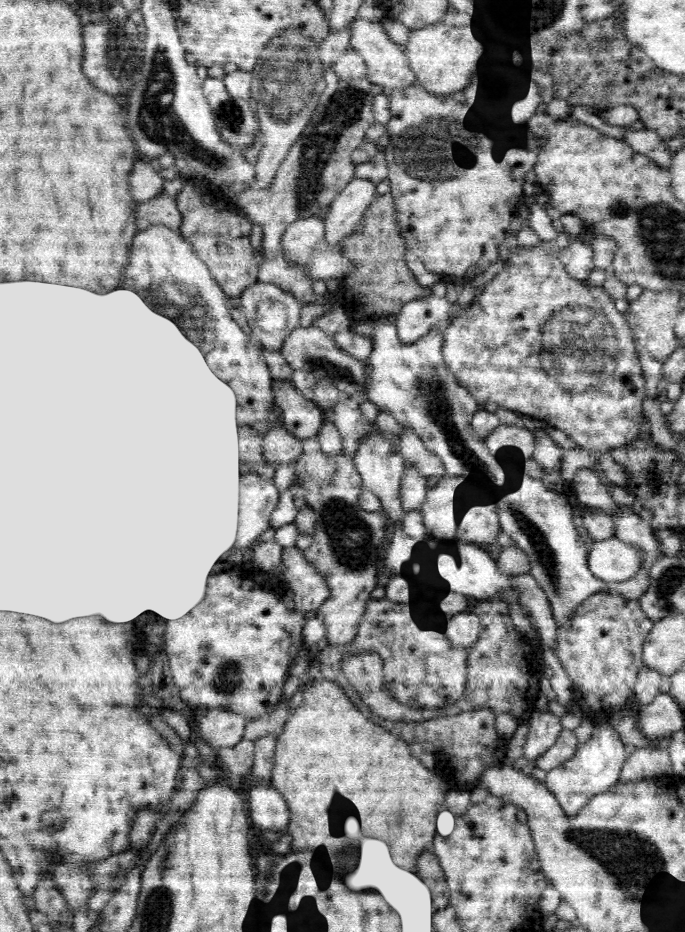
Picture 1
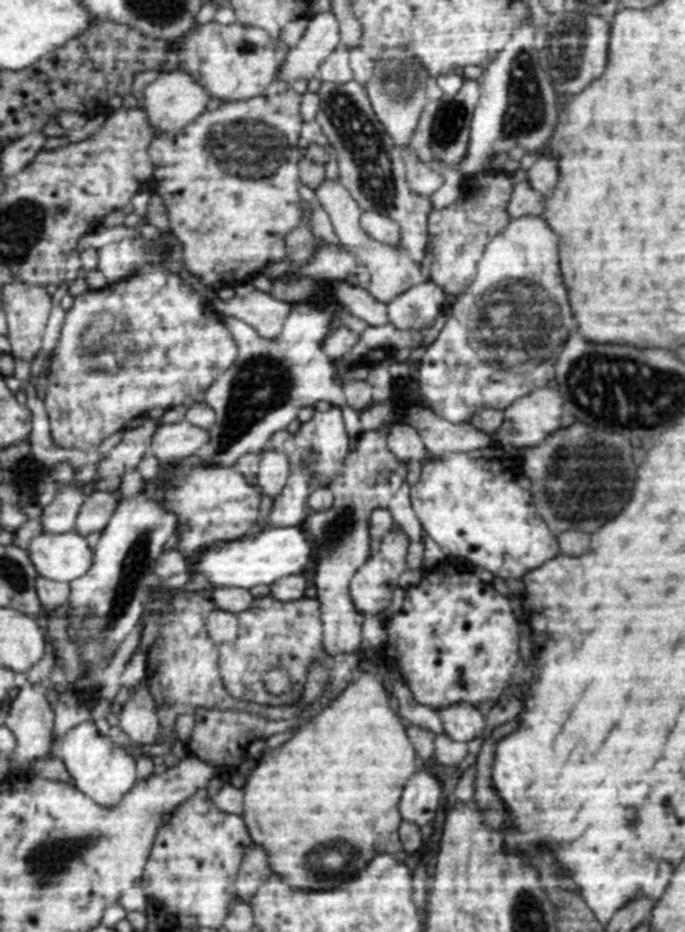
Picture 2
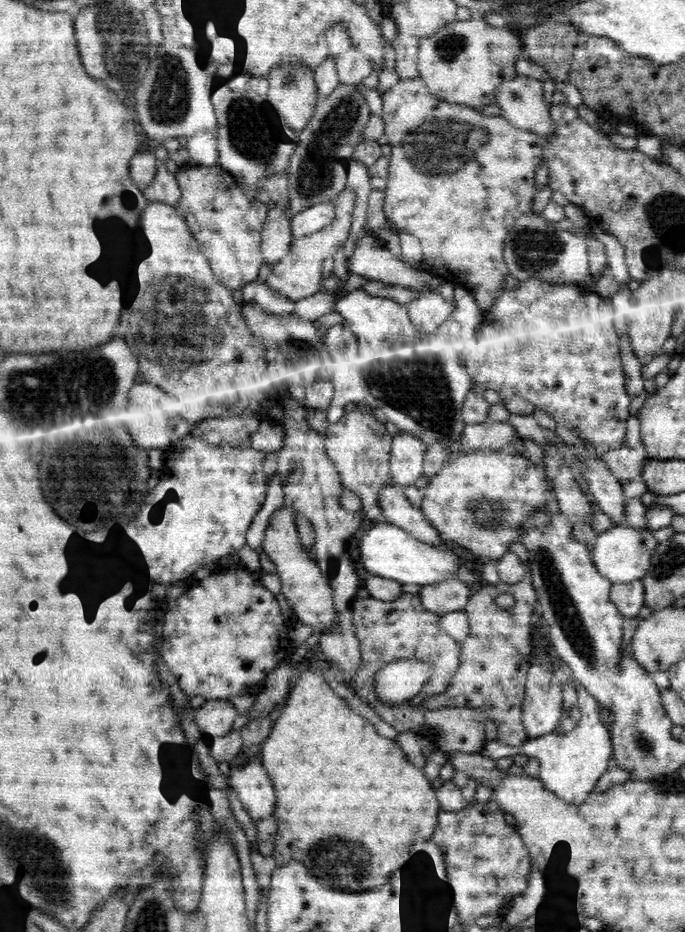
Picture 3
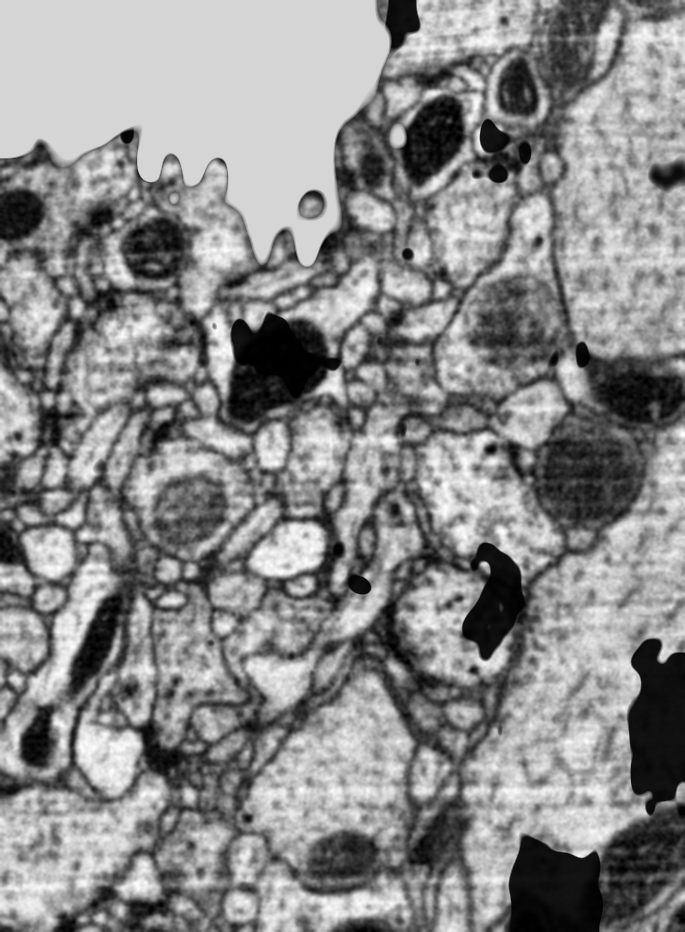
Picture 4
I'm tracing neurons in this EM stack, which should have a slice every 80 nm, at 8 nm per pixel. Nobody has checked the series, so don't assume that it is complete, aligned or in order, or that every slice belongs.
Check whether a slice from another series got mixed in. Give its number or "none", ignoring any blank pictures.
none

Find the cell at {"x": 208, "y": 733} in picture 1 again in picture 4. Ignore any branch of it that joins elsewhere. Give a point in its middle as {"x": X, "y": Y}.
{"x": 463, "y": 713}

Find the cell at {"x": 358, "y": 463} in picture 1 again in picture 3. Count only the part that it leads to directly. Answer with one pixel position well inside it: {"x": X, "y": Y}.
{"x": 396, "y": 510}

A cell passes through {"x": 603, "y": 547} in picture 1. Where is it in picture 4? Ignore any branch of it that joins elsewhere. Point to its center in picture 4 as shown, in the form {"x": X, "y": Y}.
{"x": 51, "y": 552}

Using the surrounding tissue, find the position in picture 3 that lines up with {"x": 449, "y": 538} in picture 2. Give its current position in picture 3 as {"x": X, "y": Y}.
{"x": 229, "y": 539}

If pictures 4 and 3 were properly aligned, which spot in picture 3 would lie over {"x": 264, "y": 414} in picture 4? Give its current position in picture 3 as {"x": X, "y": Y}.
{"x": 414, "y": 415}

